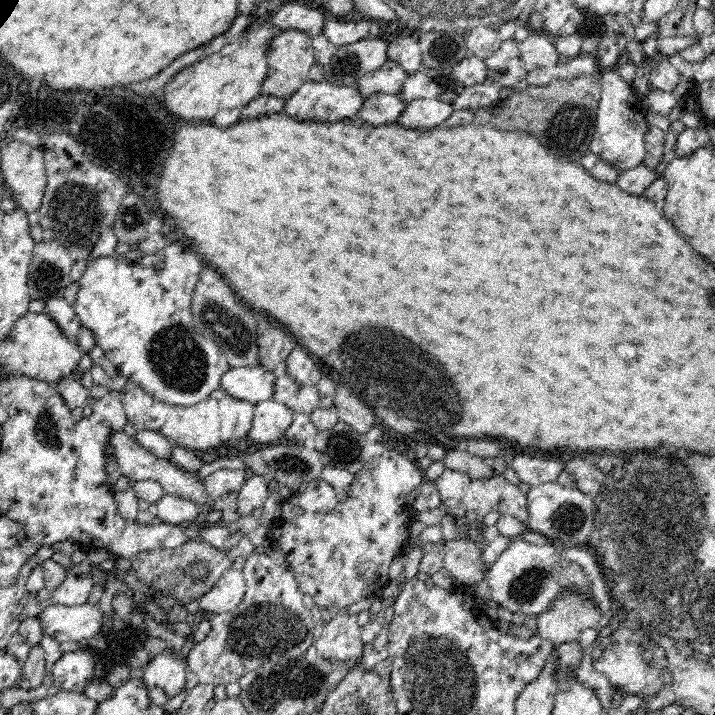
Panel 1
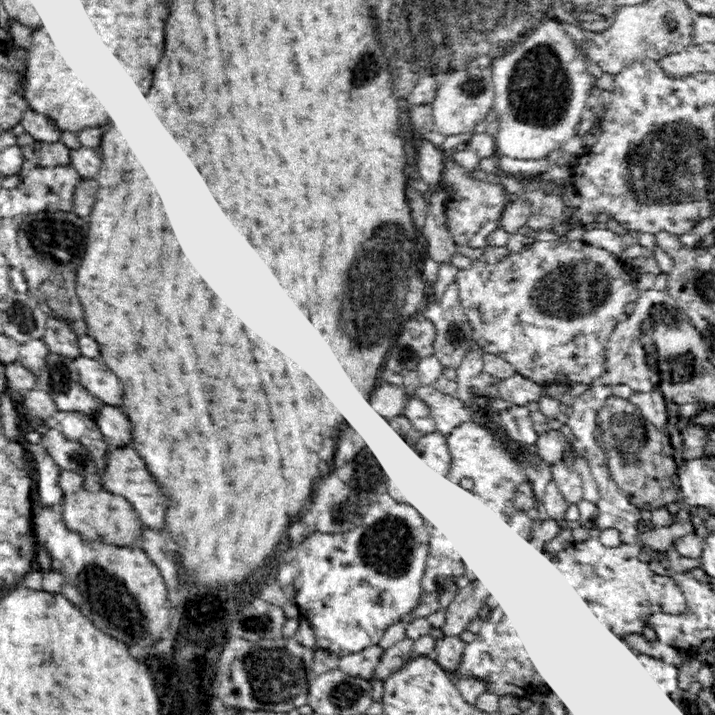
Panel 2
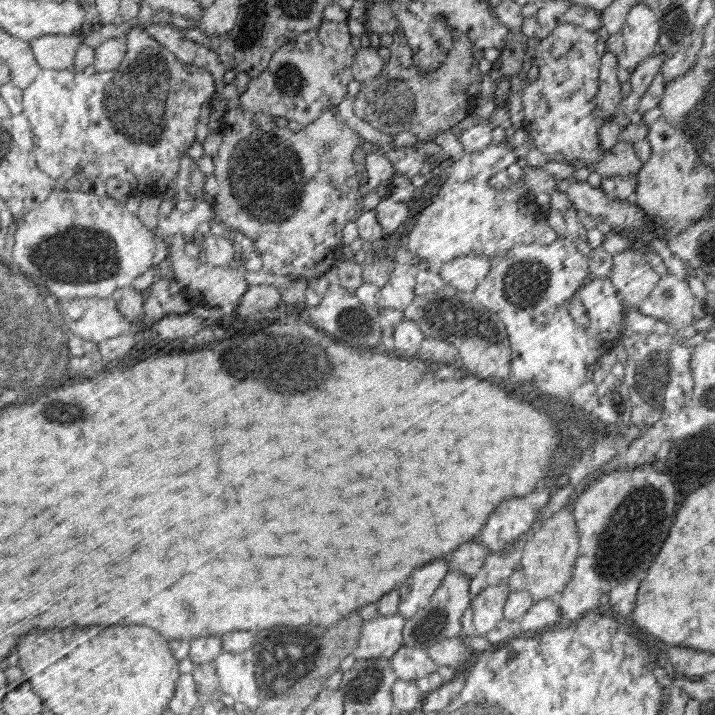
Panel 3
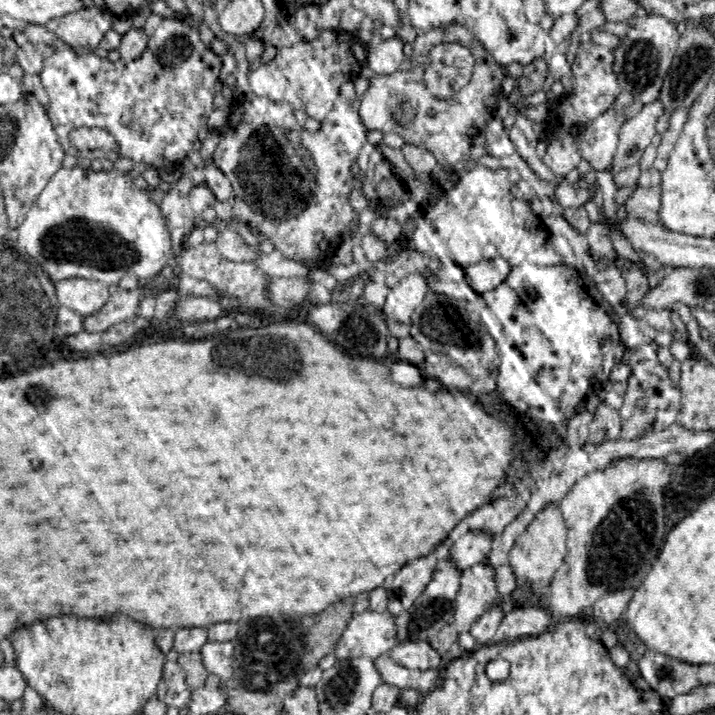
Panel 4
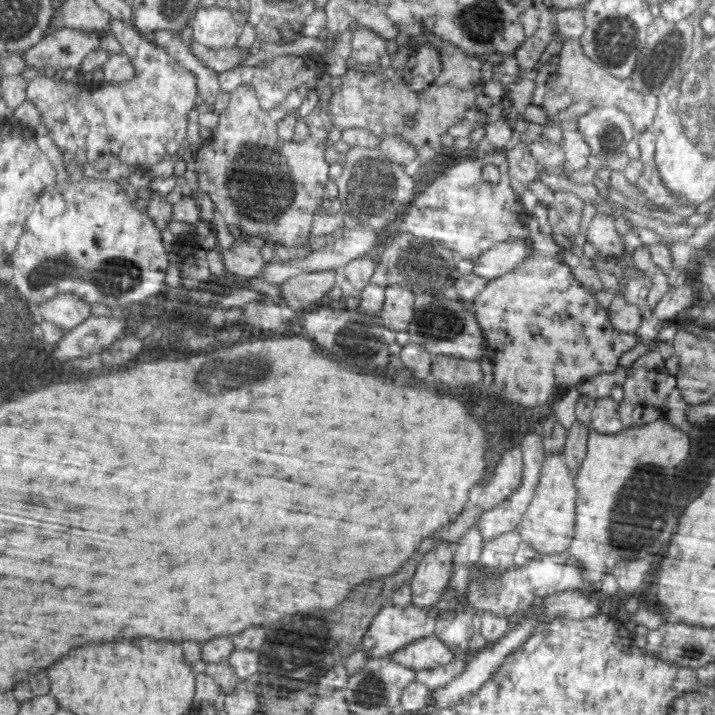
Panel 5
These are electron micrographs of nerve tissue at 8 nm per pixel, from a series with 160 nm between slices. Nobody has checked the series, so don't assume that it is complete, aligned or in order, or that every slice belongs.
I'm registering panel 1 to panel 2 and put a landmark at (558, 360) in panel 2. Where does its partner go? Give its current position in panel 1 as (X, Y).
(291, 531)

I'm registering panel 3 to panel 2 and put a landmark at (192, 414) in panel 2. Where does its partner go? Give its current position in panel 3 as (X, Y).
(434, 502)

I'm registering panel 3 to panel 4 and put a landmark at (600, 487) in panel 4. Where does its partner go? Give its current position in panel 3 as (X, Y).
(609, 469)

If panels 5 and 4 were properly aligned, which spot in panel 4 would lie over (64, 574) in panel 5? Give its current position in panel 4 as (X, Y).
(49, 552)

